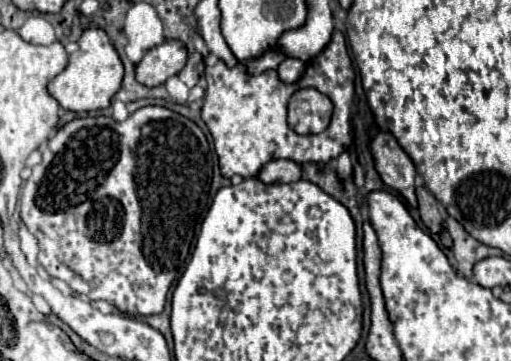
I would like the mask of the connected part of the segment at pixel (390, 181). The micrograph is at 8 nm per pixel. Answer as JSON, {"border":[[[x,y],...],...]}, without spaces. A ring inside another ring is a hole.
{"border":[[[380,131],[370,143],[370,149],[374,153],[376,169],[382,181],[390,189],[396,189],[408,201],[410,207],[418,207],[416,187],[414,187],[414,179],[416,179],[414,163],[398,145],[398,141],[390,133]]]}

